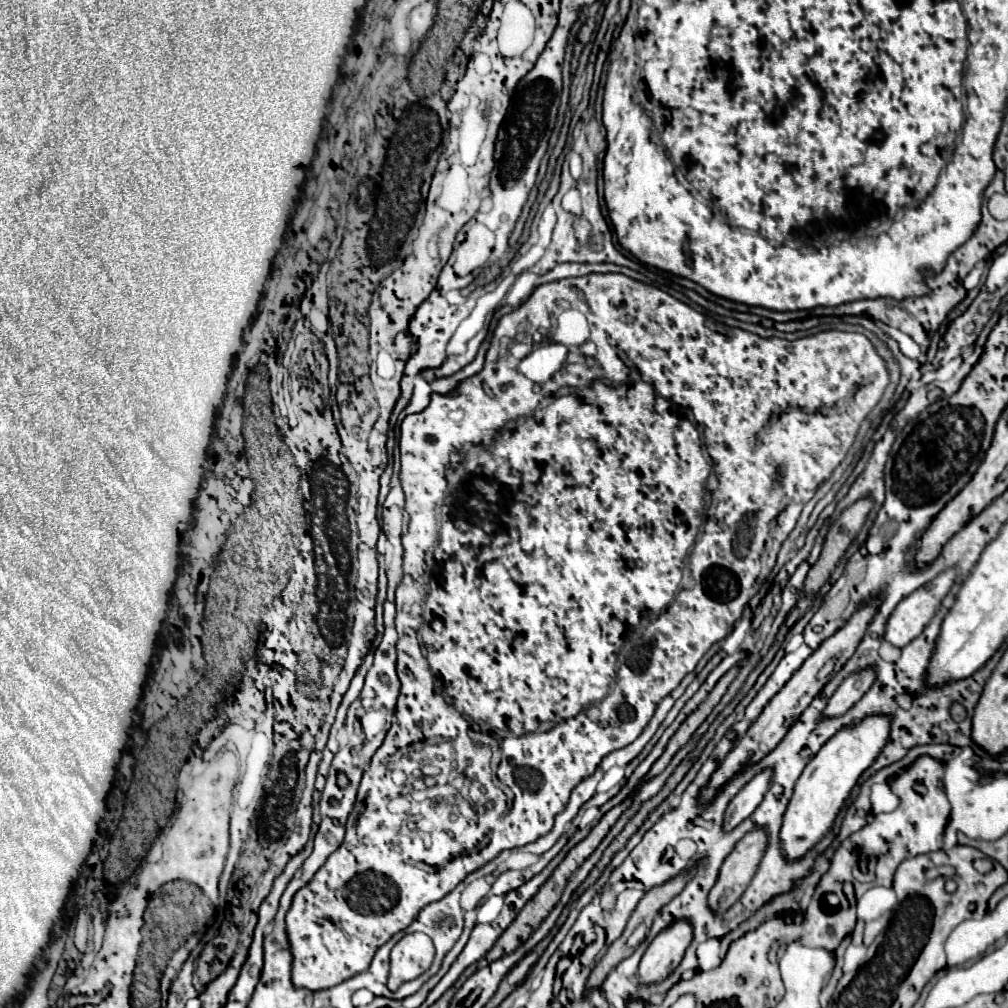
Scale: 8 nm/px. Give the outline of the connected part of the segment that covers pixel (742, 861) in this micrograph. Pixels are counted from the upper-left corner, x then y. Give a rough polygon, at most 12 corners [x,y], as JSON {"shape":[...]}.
{"shape":[[752,829],[726,857],[708,895],[712,911],[740,899],[760,865],[768,833]]}

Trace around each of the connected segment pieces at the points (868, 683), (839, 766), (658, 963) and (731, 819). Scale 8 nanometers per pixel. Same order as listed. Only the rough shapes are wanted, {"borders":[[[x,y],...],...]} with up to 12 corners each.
{"borders":[[[874,667],[842,681],[824,715],[844,715],[872,687]],[[890,715],[840,729],[810,759],[780,829],[788,859],[830,831],[890,735]],[[690,919],[662,929],[640,961],[640,983],[666,979],[692,941]],[[762,769],[738,791],[724,815],[734,829],[752,815],[768,791],[772,769]]]}

